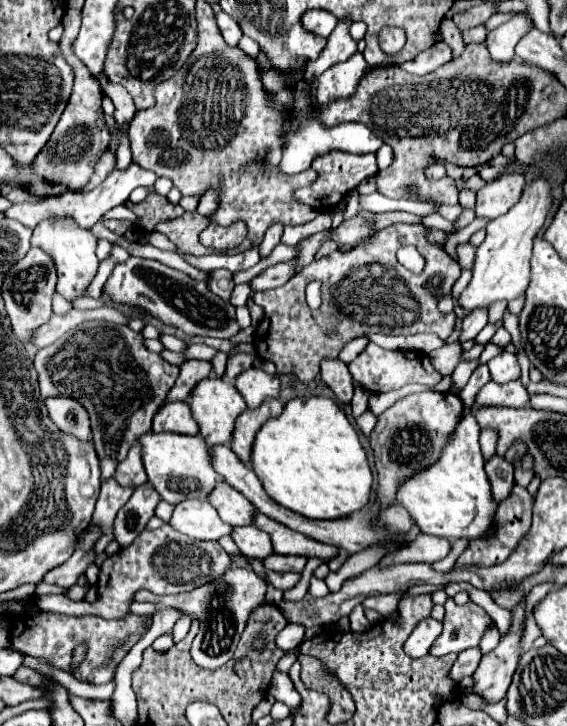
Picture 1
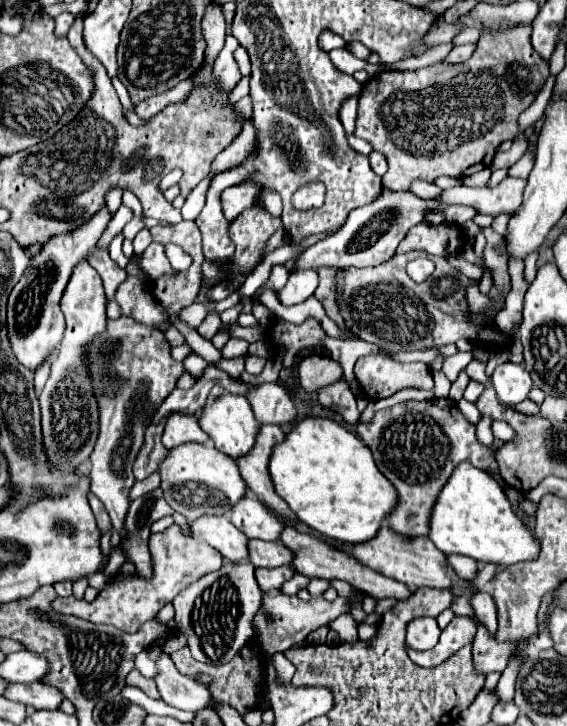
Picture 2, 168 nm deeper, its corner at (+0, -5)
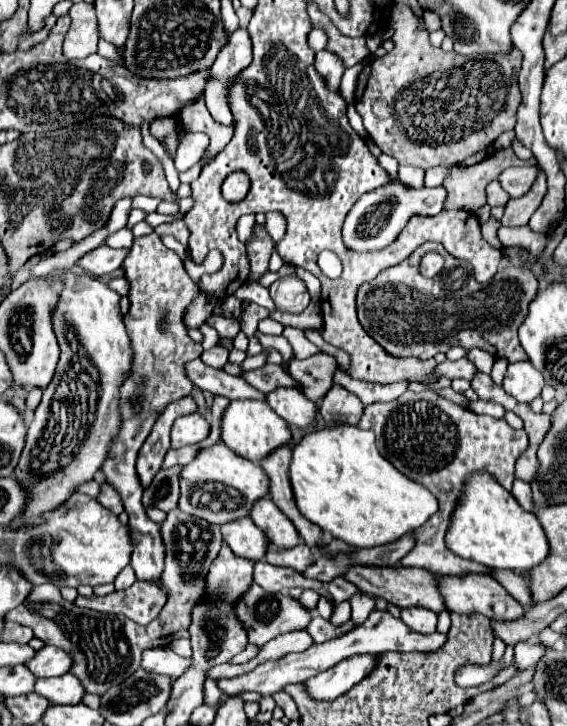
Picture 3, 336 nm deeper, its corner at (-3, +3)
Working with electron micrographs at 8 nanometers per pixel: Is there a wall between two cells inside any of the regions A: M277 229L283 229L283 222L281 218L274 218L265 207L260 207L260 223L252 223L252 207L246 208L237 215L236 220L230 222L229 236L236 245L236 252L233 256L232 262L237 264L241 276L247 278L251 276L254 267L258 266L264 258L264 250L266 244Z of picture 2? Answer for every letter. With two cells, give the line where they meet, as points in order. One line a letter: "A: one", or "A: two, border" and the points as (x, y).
A: one

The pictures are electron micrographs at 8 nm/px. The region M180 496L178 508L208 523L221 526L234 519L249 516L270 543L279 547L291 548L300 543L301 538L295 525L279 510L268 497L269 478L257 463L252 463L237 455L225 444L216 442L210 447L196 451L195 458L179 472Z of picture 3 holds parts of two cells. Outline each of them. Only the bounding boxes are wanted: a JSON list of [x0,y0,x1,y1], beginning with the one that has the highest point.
[[179,442,269,526],[249,496,301,548]]

